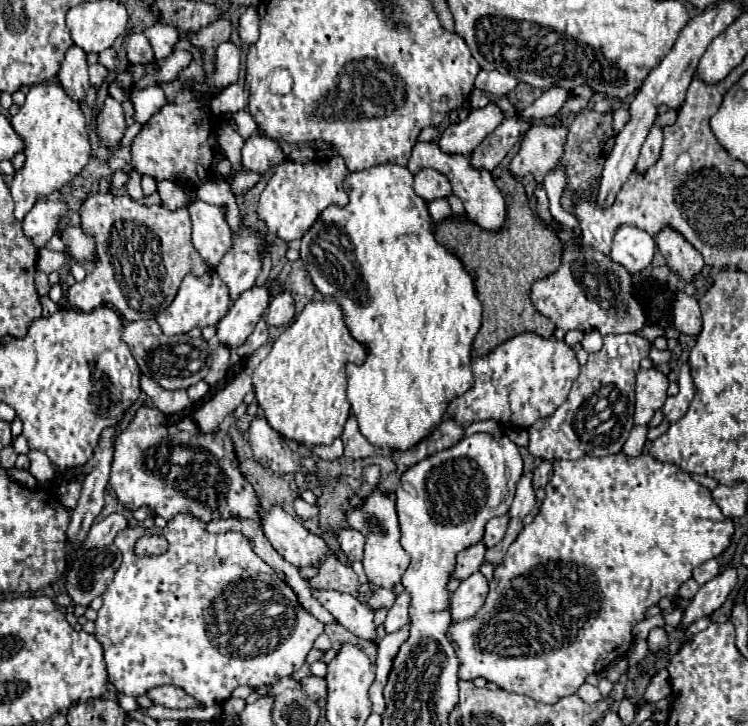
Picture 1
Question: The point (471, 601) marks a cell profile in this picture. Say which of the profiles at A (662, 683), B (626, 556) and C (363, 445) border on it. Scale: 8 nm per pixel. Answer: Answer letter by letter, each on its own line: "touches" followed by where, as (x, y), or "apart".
A: apart
B: touches (479, 609)
C: apart

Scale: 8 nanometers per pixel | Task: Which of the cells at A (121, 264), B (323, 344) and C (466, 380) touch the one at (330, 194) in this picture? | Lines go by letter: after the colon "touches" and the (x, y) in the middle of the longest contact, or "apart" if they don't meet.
A: apart
B: apart
C: touches (330, 204)

